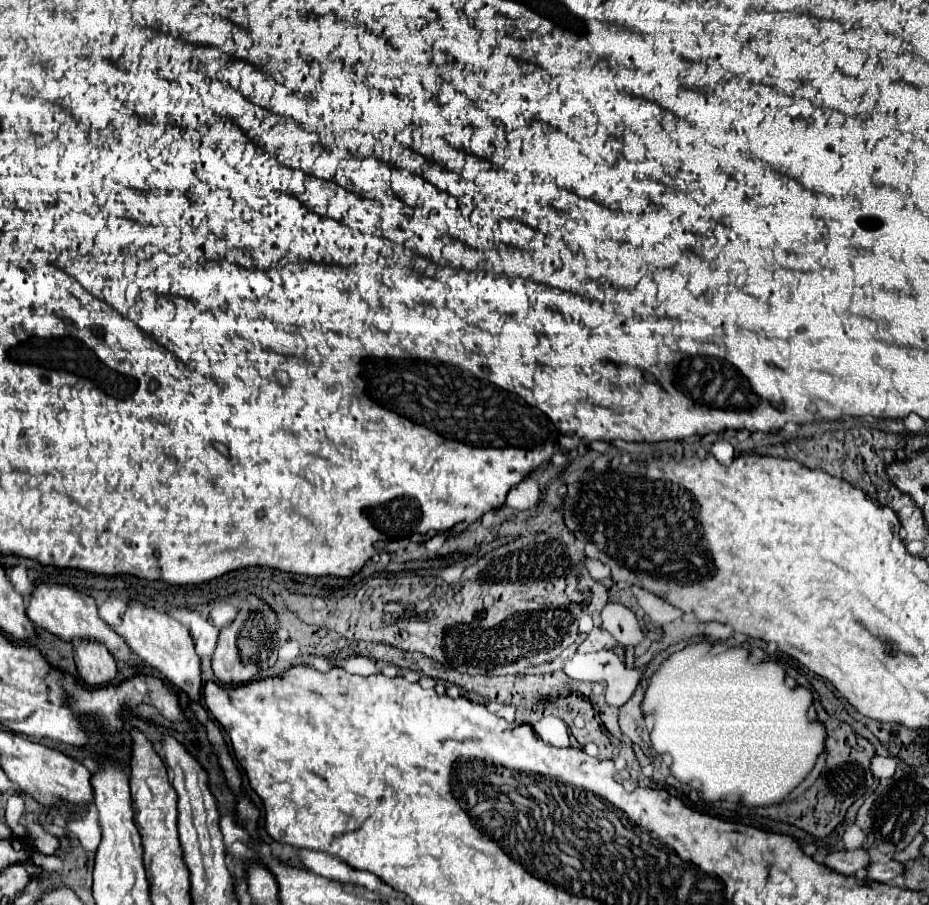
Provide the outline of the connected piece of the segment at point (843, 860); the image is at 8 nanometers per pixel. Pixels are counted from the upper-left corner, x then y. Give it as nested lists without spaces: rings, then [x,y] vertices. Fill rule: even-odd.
[[[863,848],[829,852],[825,856],[825,866],[839,874],[857,874],[859,870],[865,870],[865,866],[869,866],[869,864],[871,864],[869,856]]]

